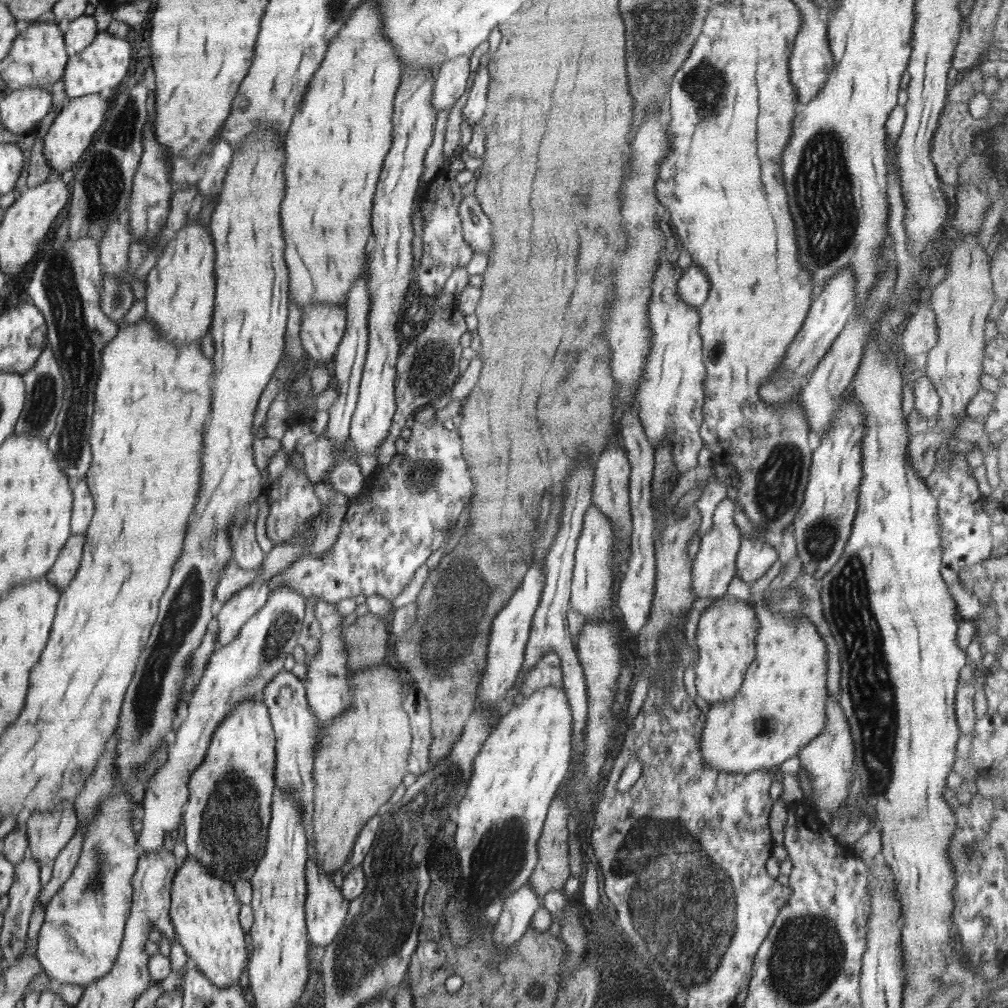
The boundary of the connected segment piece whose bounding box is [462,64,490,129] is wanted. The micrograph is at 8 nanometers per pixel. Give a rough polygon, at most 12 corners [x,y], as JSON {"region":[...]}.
{"region":[[475,65],[475,76],[462,109],[473,129],[487,107],[490,72]]}

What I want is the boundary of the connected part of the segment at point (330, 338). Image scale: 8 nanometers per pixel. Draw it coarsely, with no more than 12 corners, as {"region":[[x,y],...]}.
{"region":[[316,303],[301,316],[304,352],[331,370],[346,308]]}

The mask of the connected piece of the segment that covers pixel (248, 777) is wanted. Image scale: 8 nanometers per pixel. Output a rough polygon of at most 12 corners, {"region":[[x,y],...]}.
{"region":[[245,700],[188,781],[190,856],[234,884],[264,858],[275,732]]}

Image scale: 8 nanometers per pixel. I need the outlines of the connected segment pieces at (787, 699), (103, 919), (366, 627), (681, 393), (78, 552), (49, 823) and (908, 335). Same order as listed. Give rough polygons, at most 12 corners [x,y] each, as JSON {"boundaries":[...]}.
{"boundaries":[[[755,605],[755,658],[710,706],[703,763],[748,774],[826,725],[828,649]],[[112,789],[45,906],[34,955],[86,988],[123,948],[139,862]],[[359,616],[343,631],[348,669],[382,664],[389,626]],[[662,260],[648,306],[651,353],[637,390],[655,450],[679,474],[705,444],[706,367],[683,270]],[[85,533],[71,534],[47,579],[60,592],[82,564]],[[74,805],[27,820],[26,852],[39,864],[55,860],[75,835]],[[921,302],[902,332],[911,358],[937,343],[932,309]]]}

